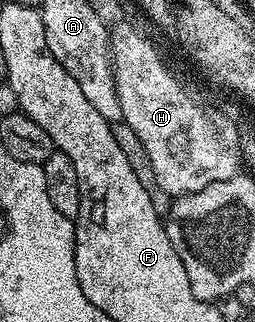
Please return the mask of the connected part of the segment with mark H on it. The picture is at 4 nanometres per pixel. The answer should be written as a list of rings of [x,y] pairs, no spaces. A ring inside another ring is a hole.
[[[121,23],[116,25],[111,32],[111,55],[113,57],[113,77],[115,78],[115,90],[119,94],[121,106],[121,120],[143,142],[147,150],[147,158],[151,158],[152,168],[157,168],[157,176],[160,176],[159,184],[165,185],[170,192],[185,192],[189,189],[201,188],[209,180],[217,180],[217,177],[229,176],[233,172],[234,157],[229,155],[225,148],[221,147],[220,141],[213,135],[212,128],[205,123],[205,117],[201,116],[197,109],[193,108],[185,96],[181,96],[173,80],[169,79],[154,56],[153,49],[145,40],[130,31],[130,28]]]

